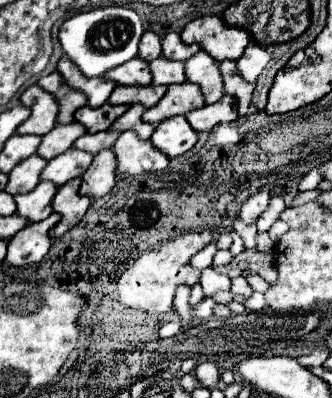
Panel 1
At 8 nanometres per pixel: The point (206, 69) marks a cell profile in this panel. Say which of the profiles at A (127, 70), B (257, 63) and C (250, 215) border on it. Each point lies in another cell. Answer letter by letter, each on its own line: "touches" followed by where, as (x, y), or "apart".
A: apart
B: apart
C: apart

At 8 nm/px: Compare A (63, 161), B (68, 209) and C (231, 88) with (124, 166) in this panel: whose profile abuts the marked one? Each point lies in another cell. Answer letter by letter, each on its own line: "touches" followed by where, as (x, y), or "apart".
A: apart
B: apart
C: apart

